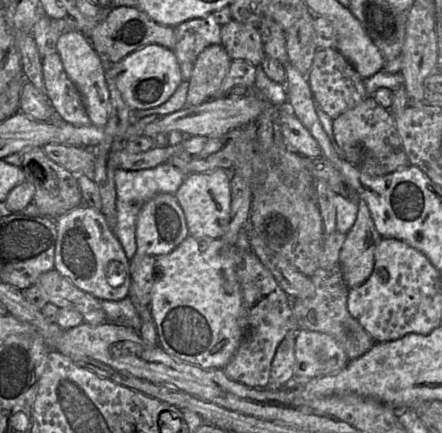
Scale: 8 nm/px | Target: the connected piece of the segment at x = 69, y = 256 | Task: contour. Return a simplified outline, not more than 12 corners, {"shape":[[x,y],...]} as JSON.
{"shape":[[103,213],[55,219],[55,269],[99,300],[129,296],[130,260]]}

